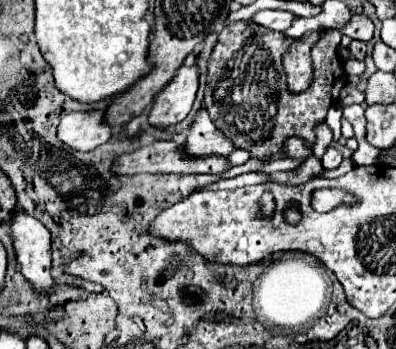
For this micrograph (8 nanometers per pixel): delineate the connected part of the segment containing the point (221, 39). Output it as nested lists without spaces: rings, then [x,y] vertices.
[[[239,21],[223,27],[207,61],[205,109],[209,111],[215,127],[231,139],[235,149],[247,151],[251,159],[287,159],[289,155],[283,151],[283,143],[289,137],[301,137],[307,147],[313,147],[313,129],[325,121],[327,109],[339,101],[339,93],[347,85],[347,75],[337,53],[341,33],[333,29],[325,31],[325,37],[321,37],[313,47],[313,85],[307,93],[293,97],[293,93],[287,91],[285,71],[281,65],[281,53],[285,53],[291,43],[293,39],[285,39],[283,33],[273,33],[271,29],[249,25],[249,21]]]

